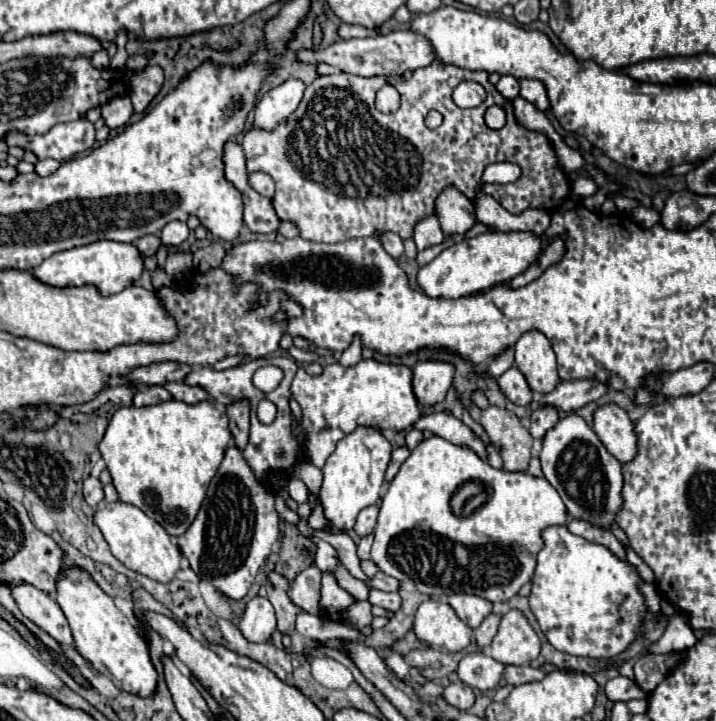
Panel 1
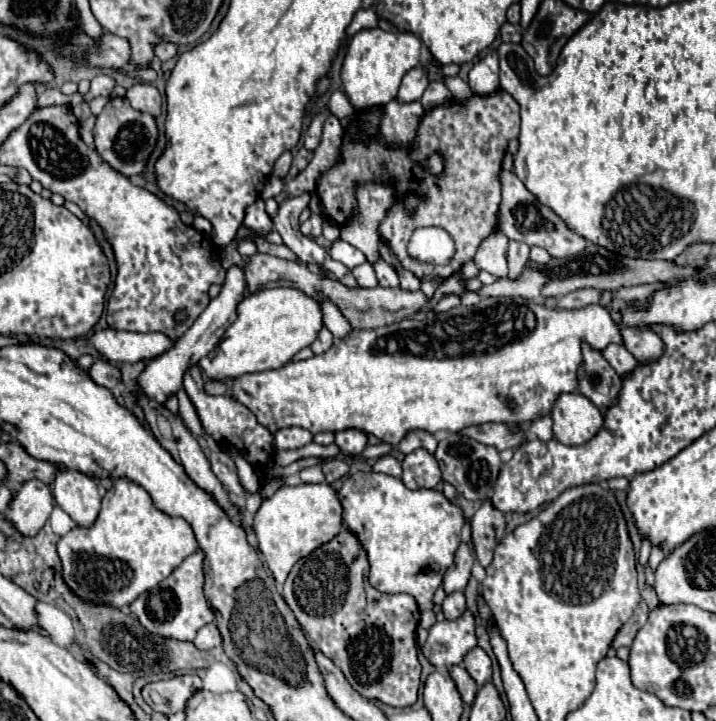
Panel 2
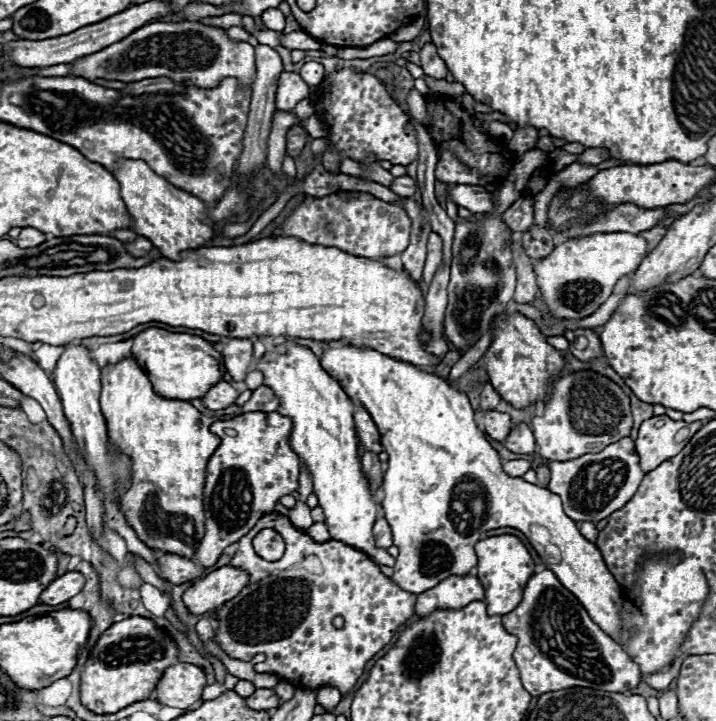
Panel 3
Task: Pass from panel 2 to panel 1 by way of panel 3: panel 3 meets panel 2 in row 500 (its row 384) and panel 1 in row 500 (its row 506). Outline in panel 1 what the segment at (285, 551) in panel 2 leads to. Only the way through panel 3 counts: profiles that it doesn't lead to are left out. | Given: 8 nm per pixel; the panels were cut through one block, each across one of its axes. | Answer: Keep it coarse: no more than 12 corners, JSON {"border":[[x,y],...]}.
{"border":[[358,426],[328,456],[320,500],[332,532],[376,504],[392,446]]}

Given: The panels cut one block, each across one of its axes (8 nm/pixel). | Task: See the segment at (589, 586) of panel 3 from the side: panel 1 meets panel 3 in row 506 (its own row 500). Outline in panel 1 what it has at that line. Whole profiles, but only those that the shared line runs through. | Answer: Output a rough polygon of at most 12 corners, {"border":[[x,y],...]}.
{"border":[[430,436],[386,490],[372,560],[430,598],[508,602],[548,480]]}

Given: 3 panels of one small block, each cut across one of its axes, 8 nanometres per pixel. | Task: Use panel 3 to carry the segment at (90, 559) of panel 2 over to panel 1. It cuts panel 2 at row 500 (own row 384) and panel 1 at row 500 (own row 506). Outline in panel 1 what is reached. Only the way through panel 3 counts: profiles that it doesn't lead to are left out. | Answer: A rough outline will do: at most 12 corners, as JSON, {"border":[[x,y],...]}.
{"border":[[210,400],[116,410],[100,454],[170,536],[232,440]]}

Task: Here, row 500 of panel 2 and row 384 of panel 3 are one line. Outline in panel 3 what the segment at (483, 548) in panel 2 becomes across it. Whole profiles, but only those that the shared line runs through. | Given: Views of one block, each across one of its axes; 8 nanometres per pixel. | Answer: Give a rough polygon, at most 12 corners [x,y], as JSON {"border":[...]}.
{"border":[[486,382],[480,392],[480,408],[494,410],[502,400]]}

